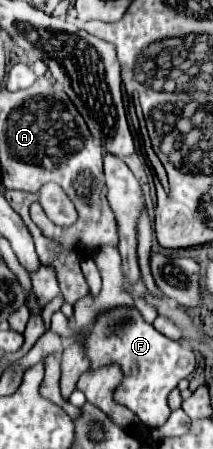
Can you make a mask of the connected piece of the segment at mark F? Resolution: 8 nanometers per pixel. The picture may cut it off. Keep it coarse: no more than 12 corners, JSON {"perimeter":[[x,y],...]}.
{"perimeter":[[136,308],[102,314],[84,338],[90,368],[120,364],[114,400],[146,428],[190,378],[190,346]]}

